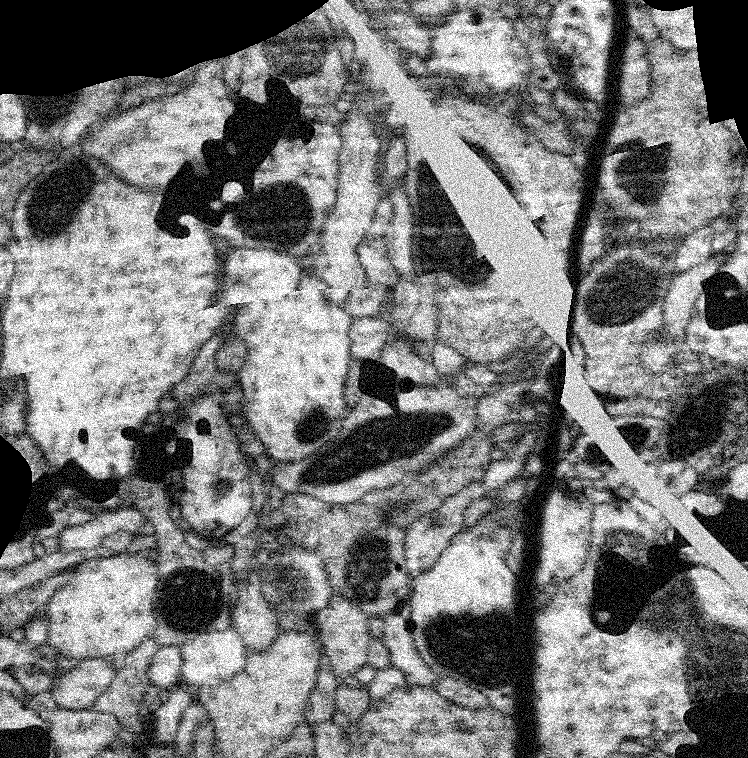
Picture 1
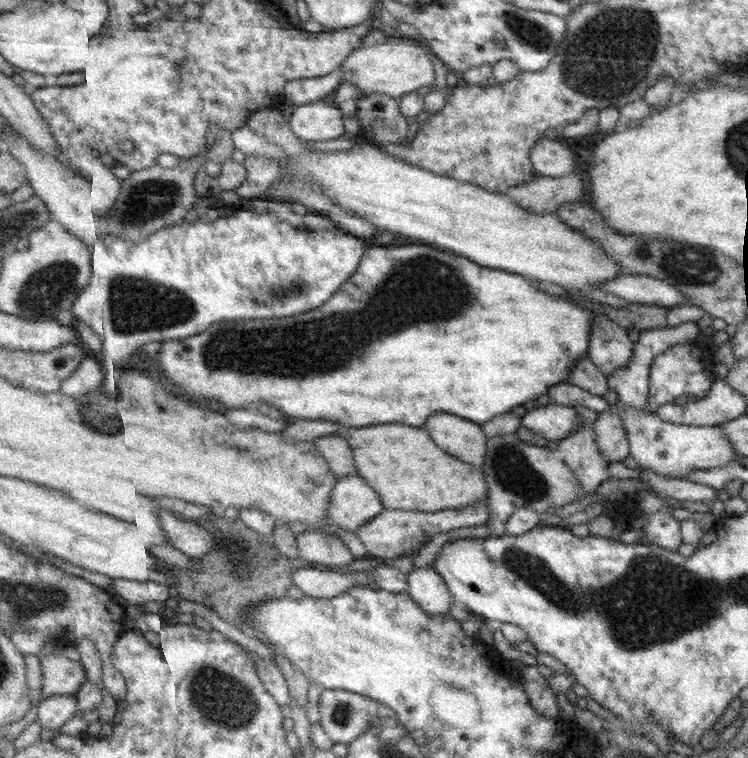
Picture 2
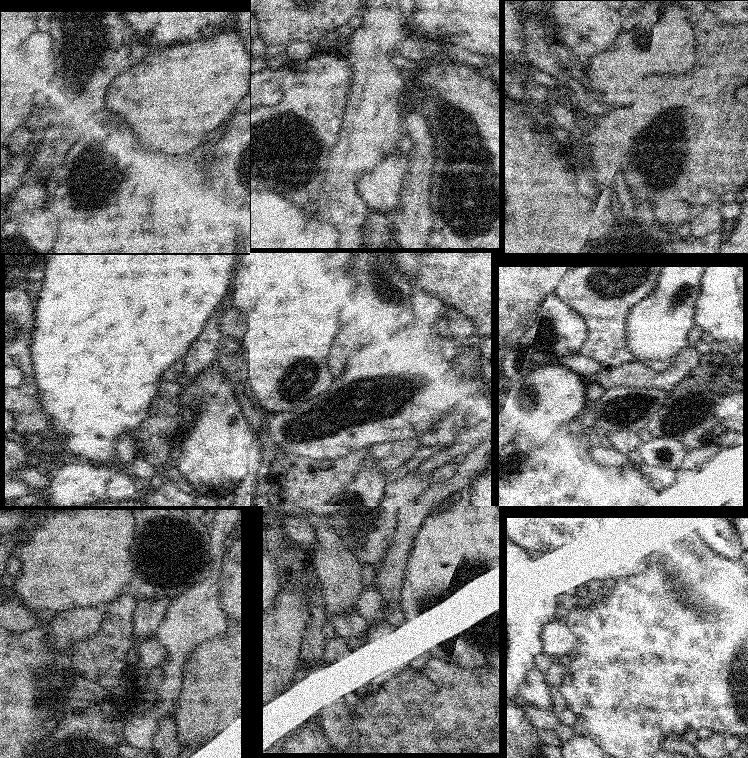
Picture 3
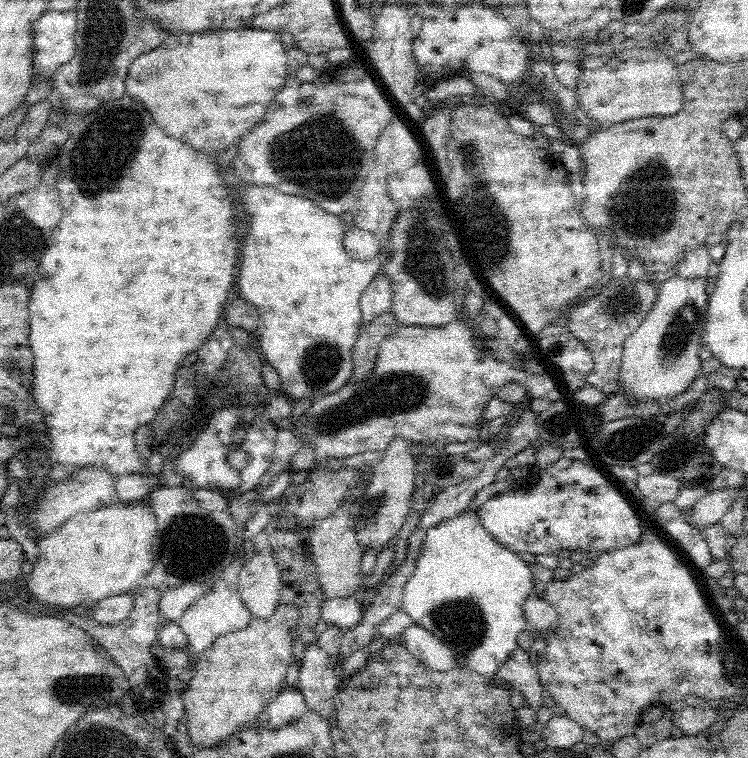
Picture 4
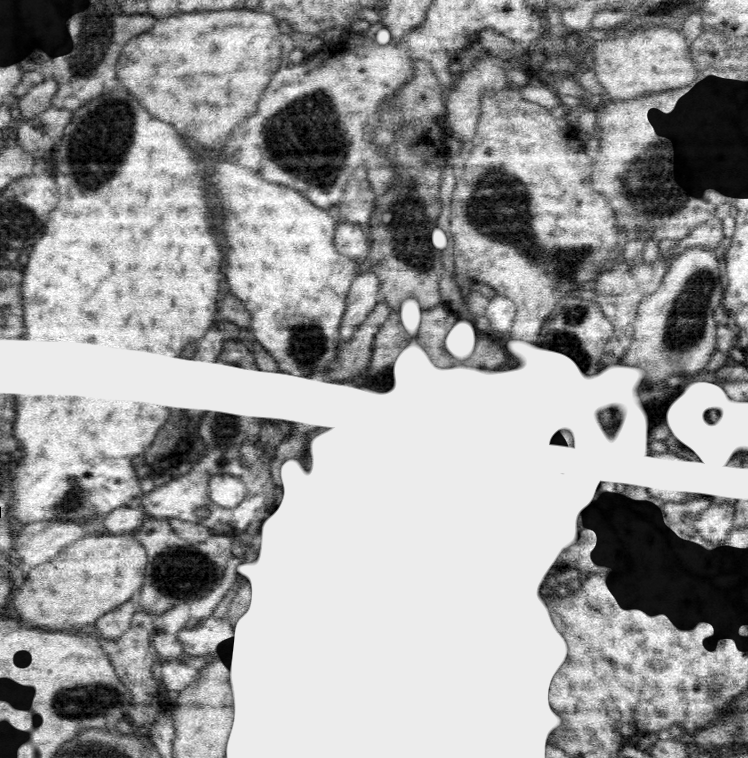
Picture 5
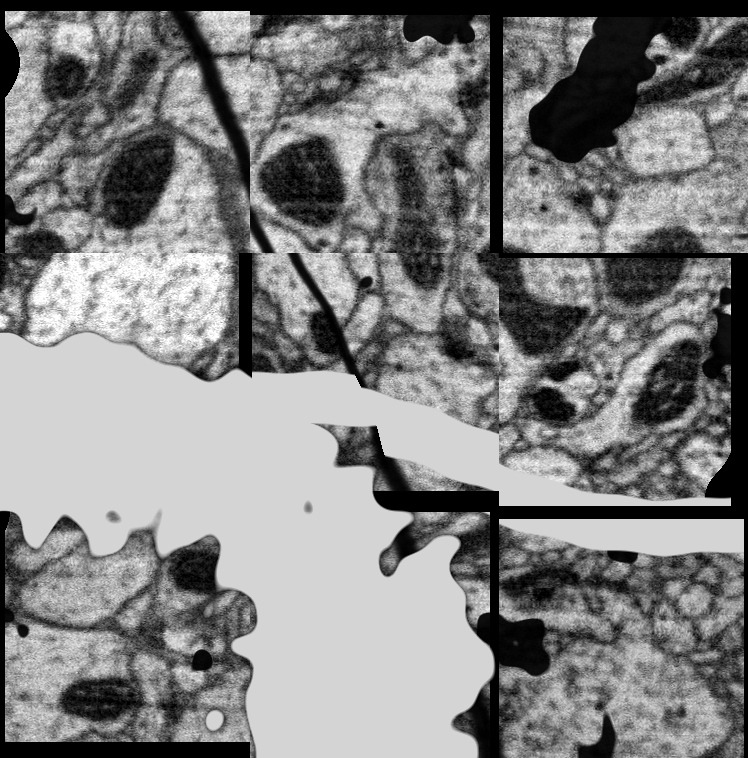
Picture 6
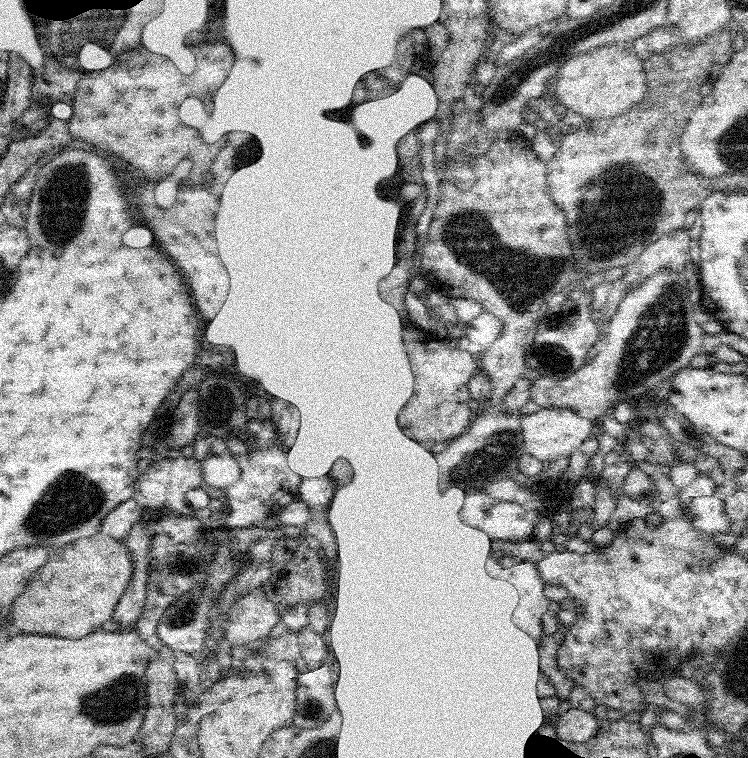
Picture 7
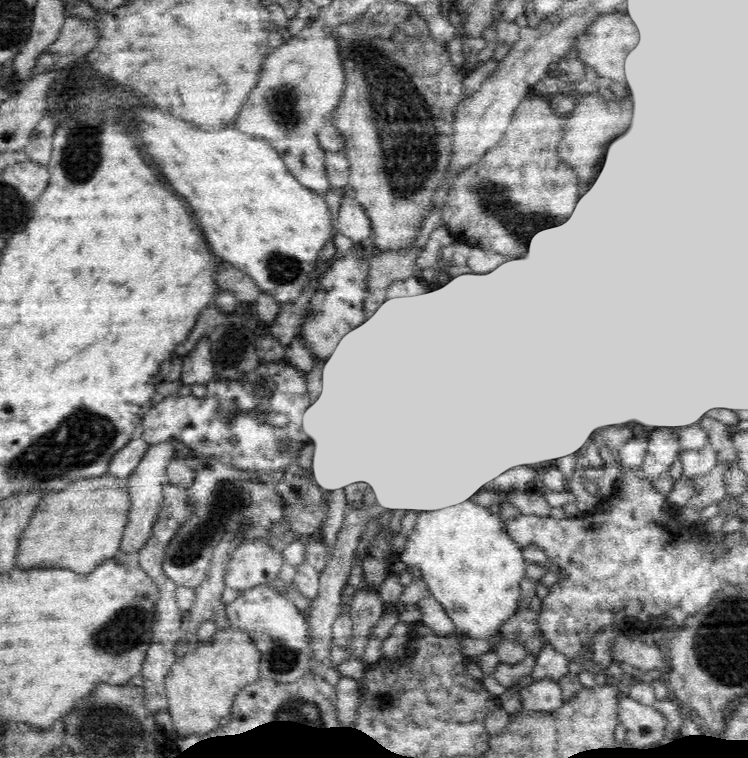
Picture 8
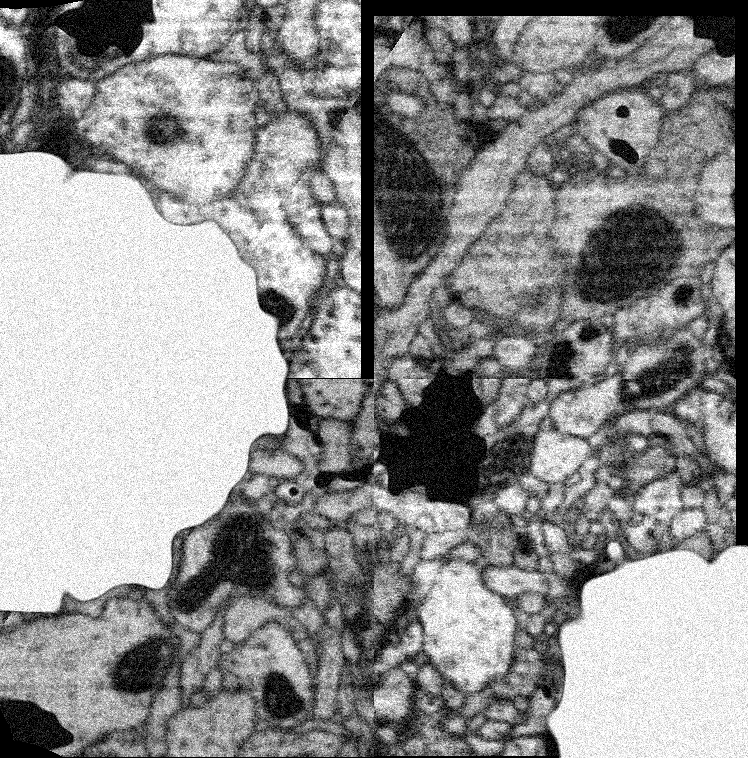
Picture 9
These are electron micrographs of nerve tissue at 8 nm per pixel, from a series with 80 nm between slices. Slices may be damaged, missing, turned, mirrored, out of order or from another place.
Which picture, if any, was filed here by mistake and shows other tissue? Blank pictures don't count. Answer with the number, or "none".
2

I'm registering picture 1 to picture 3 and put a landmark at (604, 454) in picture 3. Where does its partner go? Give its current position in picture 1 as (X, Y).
(594, 497)

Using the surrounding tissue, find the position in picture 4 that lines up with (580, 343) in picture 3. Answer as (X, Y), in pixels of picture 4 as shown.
(583, 373)

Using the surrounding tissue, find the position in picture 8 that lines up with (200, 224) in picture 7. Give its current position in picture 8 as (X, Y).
(221, 162)

